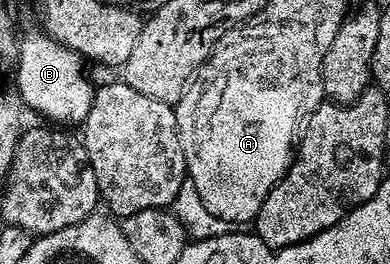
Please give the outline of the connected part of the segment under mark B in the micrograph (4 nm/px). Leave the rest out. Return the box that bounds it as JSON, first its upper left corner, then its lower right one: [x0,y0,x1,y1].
[16,30,95,125]

